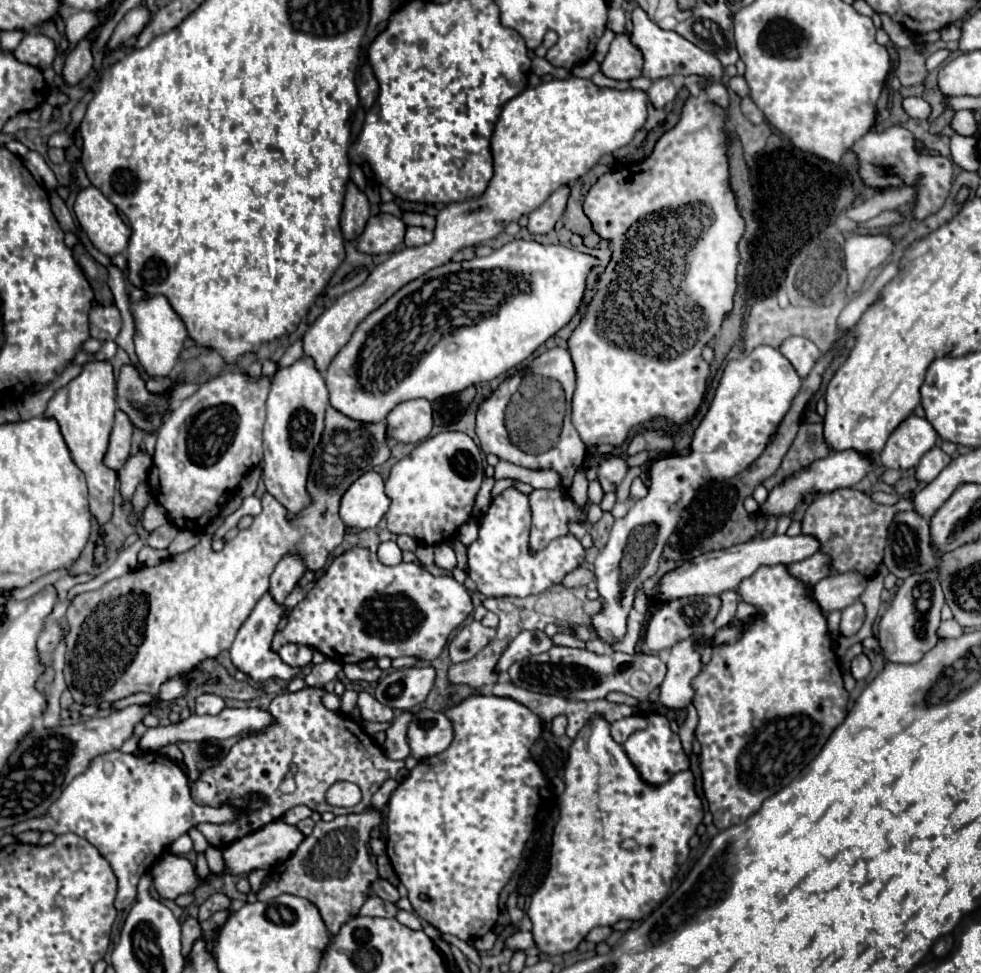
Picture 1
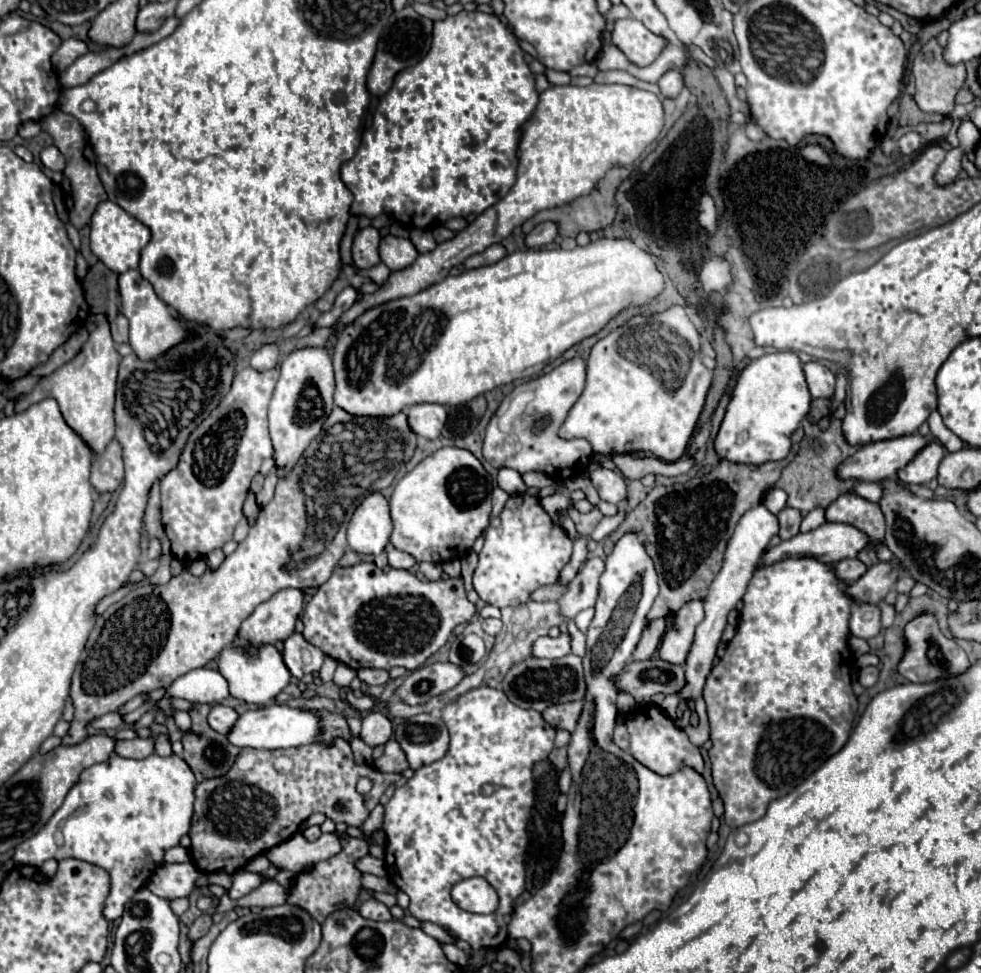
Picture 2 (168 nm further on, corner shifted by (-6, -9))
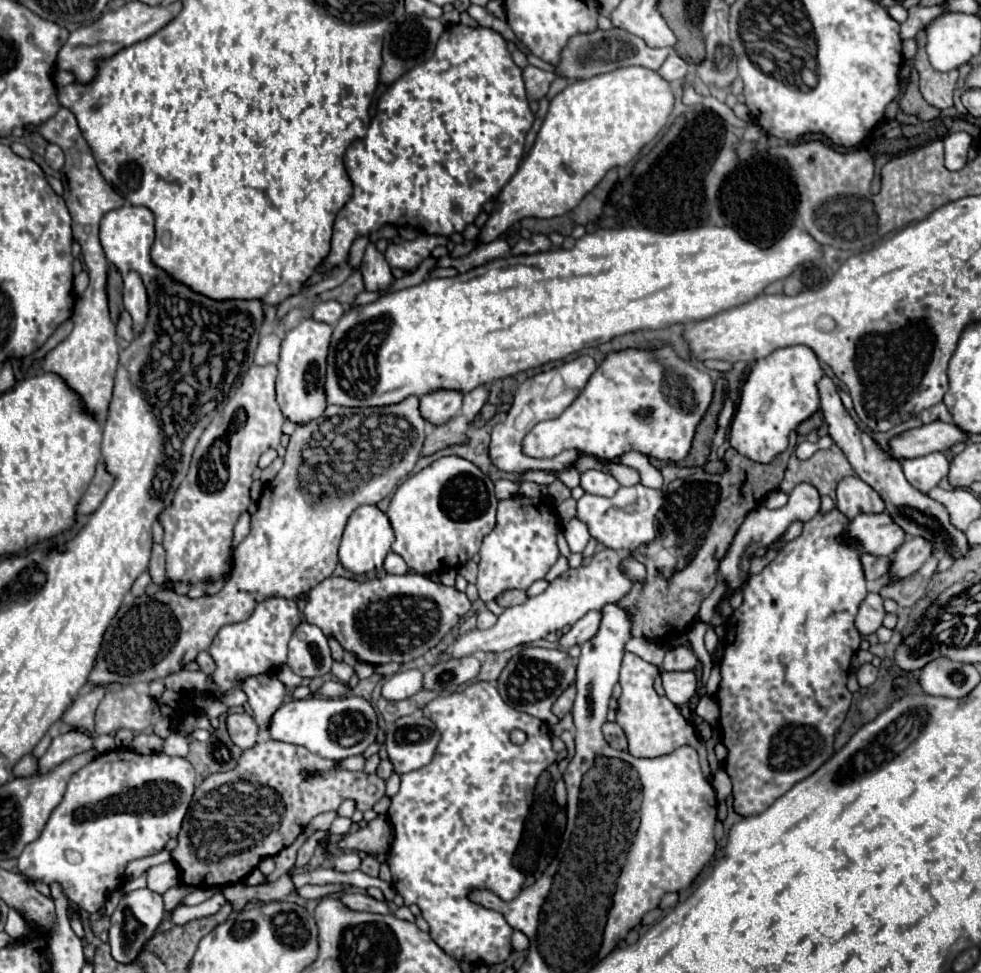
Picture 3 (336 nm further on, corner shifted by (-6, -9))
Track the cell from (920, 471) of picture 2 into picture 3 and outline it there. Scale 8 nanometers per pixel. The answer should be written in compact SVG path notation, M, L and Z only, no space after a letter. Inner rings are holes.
M928 453L914 459L902 459L902 469L908 483L922 493L934 489L948 475L948 467L950 463L944 453Z

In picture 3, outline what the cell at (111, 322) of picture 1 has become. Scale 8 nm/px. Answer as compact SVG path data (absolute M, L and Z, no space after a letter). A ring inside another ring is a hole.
M122 311L120 313L120 321L118 321L118 337L124 337L126 341L132 341L134 339L134 331L132 331L132 319L128 315L128 311Z

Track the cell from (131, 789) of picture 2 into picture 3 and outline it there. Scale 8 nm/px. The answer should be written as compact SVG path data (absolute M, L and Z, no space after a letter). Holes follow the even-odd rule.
M132 749L102 753L70 777L64 799L52 811L42 835L18 857L18 869L32 881L42 881L46 885L60 883L68 899L78 903L88 913L98 913L104 907L106 897L124 883L124 869L128 861L156 855L164 849L168 839L178 835L194 789L194 767L182 757L170 757L164 753L140 755Z

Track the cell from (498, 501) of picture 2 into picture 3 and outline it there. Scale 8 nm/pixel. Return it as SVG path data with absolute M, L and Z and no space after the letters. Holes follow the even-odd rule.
M508 479L496 481L494 487L496 487L496 497L498 499L510 499L510 497L514 497L518 493L518 483L508 481Z

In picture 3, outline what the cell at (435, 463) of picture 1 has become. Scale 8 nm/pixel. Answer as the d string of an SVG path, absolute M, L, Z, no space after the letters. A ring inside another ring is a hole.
M454 455L440 457L420 473L408 477L390 499L390 507L386 515L396 535L396 541L392 543L392 551L398 553L406 561L406 565L420 575L442 573L444 569L460 567L480 551L482 539L494 529L496 505L498 499L494 495L494 483L488 475L484 475L474 463L462 457L454 457Z

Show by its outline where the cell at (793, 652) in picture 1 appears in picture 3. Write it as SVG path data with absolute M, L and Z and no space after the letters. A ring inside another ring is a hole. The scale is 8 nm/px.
M838 509L832 511L820 511L816 517L804 523L802 535L788 541L778 555L774 557L772 563L768 563L758 575L754 575L748 581L748 587L742 591L742 605L734 609L734 613L726 621L726 633L724 633L724 655L720 661L720 671L722 671L722 683L716 693L718 705L720 705L720 727L722 727L722 743L728 749L728 757L724 761L724 769L732 779L734 785L734 809L736 813L748 817L748 815L758 815L766 807L770 807L778 797L782 797L792 785L802 781L804 777L812 775L830 755L832 755L832 745L838 727L846 719L846 711L850 709L852 703L852 693L846 689L846 677L848 677L848 667L852 655L858 651L858 645L862 641L854 617L858 613L858 605L866 597L866 581L864 581L864 571L860 563L860 551L854 545L848 545L842 535L848 525L848 517L842 515Z

